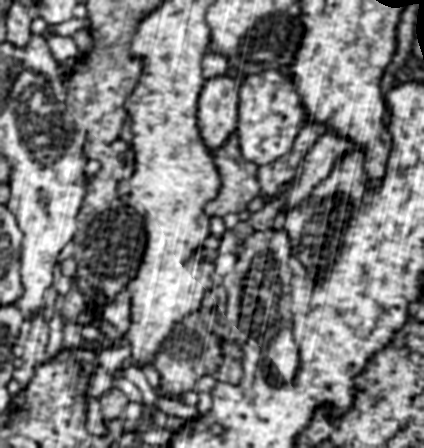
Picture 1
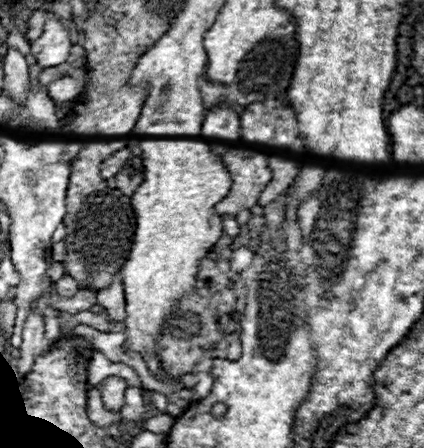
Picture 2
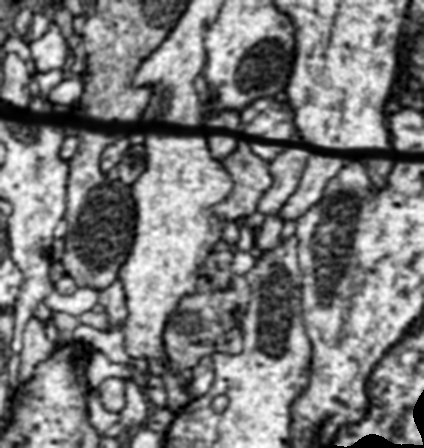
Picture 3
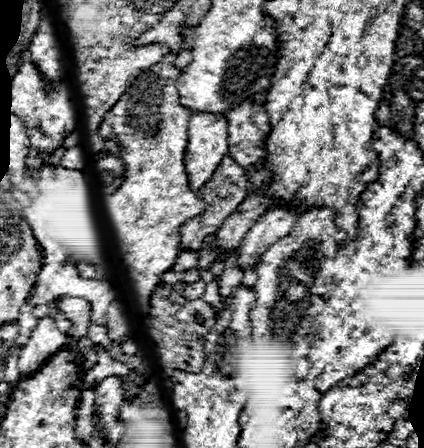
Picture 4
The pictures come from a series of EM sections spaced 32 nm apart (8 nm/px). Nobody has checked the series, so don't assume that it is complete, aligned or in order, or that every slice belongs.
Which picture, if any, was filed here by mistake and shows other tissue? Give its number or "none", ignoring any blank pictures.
none

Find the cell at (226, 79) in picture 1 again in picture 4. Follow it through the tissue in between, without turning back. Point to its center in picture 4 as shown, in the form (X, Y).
(207, 137)

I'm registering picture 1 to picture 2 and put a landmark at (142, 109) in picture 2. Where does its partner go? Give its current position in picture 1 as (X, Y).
(141, 76)

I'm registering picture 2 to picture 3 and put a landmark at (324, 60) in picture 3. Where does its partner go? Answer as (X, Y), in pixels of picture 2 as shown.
(324, 57)

